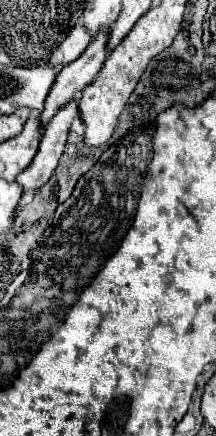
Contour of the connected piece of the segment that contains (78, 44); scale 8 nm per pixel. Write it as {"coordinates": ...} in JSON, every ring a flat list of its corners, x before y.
{"coordinates":[[77,23,65,37,63,45,59,45,59,49,51,55,49,65,67,65,75,61,87,49,89,43,91,43,91,33,85,29,85,25]]}

